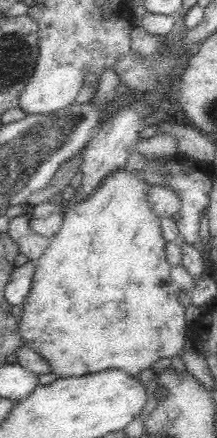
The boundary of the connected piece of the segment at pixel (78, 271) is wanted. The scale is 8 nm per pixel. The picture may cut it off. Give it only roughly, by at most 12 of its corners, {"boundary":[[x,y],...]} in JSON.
{"boundary":[[112,172],[34,261],[55,377],[183,355],[149,184]]}

